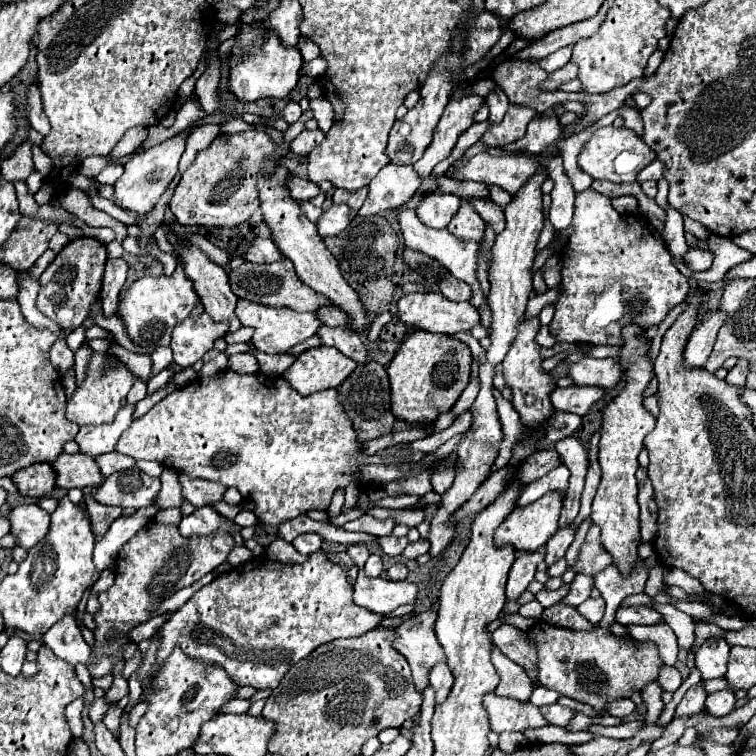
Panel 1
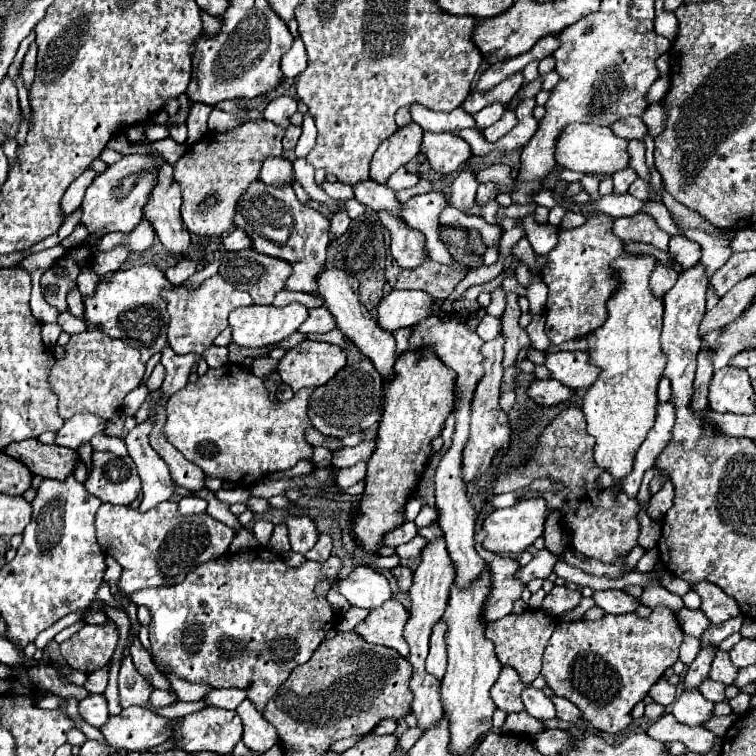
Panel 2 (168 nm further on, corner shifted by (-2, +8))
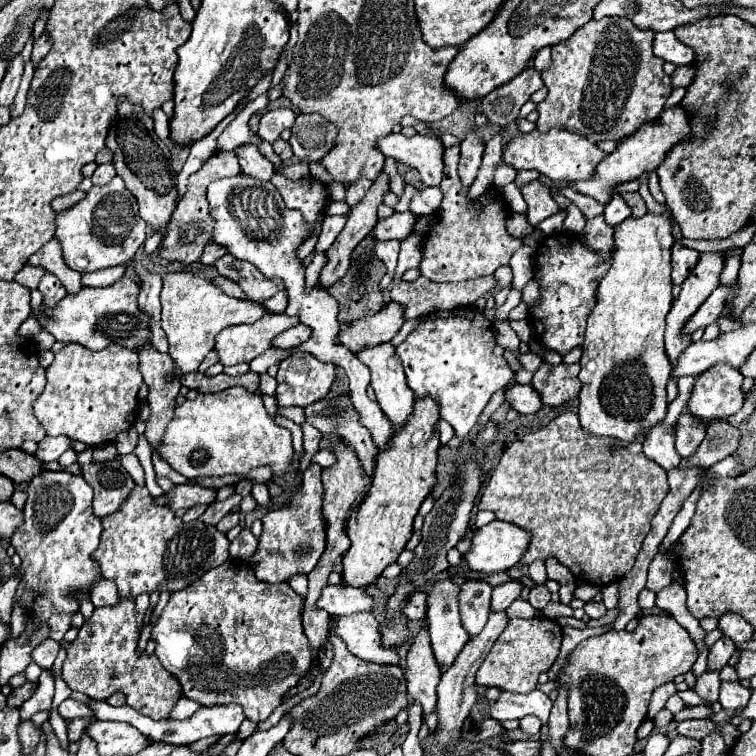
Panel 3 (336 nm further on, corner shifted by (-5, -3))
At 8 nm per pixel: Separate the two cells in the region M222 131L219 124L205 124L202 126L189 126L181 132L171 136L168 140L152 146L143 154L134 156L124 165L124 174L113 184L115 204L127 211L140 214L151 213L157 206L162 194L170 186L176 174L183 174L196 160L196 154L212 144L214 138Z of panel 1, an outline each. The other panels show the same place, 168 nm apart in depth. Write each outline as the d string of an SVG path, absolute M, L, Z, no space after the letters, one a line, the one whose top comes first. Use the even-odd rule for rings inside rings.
M205 124L202 126L197 126L190 132L188 140L186 140L186 150L180 158L179 162L179 174L183 174L196 160L196 154L200 150L206 149L210 144L212 144L214 138L219 136L222 131L219 124Z
M189 126L181 132L171 136L168 140L152 146L143 154L134 156L132 160L124 165L124 174L113 184L115 204L127 211L140 214L151 213L154 206L157 206L162 194L170 186L172 178L178 174L180 158L186 150L186 140L190 132L197 126Z

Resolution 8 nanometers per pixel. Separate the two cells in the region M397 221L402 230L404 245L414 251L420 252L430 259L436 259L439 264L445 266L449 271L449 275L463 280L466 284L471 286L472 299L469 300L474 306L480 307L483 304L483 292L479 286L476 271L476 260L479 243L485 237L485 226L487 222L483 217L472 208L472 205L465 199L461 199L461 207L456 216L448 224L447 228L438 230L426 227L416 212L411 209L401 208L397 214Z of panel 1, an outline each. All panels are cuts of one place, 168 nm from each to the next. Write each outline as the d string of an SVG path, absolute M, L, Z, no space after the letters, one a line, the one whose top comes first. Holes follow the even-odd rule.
M461 199L461 207L456 216L448 224L447 229L459 240L480 243L485 237L487 222L472 208L465 199Z
M399 209L397 221L402 230L401 233L405 247L420 252L426 257L430 257L430 259L436 259L439 264L445 266L445 268L449 271L449 275L458 278L458 280L463 280L463 282L470 285L473 295L469 302L471 302L474 306L480 307L483 304L484 297L486 296L483 295L477 276L475 275L479 243L475 243L474 241L459 240L456 236L450 233L447 228L438 230L426 227L426 225L419 220L418 216L416 216L416 212L411 209Z

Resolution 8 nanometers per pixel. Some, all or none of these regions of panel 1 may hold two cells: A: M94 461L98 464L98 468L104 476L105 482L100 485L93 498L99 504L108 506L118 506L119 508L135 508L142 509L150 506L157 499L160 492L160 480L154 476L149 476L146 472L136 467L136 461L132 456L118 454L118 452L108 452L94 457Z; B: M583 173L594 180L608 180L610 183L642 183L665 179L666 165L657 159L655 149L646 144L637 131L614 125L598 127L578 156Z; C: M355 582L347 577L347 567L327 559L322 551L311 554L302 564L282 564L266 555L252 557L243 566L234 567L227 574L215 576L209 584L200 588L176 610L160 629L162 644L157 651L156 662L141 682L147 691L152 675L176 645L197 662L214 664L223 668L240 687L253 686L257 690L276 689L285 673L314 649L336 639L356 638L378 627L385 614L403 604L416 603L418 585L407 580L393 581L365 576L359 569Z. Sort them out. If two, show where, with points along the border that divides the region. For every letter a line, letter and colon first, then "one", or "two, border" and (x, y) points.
A: two, border (135, 466), (114, 471), (104, 479)
B: two, border (657, 159), (648, 163), (637, 174), (637, 181)
C: two, border (352, 582), (353, 601), (357, 605), (383, 616)

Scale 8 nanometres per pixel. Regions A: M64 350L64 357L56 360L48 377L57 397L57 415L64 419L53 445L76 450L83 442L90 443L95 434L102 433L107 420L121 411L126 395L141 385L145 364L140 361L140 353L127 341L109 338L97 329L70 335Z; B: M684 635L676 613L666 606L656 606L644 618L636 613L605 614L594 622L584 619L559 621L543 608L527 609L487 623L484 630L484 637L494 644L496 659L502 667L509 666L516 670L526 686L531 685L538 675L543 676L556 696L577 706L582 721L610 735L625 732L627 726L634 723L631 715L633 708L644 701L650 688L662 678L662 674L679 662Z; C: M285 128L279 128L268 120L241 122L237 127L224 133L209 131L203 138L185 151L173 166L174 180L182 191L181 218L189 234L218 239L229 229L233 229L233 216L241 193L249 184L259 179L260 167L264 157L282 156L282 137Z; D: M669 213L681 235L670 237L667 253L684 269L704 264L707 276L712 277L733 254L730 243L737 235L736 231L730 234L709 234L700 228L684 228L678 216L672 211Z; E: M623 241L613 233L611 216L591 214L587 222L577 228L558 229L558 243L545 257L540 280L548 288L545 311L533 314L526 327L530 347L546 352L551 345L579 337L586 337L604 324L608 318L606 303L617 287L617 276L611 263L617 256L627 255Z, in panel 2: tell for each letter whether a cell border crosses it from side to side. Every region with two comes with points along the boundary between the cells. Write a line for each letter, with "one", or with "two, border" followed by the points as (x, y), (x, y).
A: two, border (64, 419), (74, 413), (87, 412), (98, 415), (106, 421)
B: two, border (559, 621), (555, 625), (544, 648), (540, 669), (541, 674)
C: one
D: two, border (680, 235), (688, 237), (699, 246), (699, 262)
E: two, border (544, 311), (544, 330), (552, 344)

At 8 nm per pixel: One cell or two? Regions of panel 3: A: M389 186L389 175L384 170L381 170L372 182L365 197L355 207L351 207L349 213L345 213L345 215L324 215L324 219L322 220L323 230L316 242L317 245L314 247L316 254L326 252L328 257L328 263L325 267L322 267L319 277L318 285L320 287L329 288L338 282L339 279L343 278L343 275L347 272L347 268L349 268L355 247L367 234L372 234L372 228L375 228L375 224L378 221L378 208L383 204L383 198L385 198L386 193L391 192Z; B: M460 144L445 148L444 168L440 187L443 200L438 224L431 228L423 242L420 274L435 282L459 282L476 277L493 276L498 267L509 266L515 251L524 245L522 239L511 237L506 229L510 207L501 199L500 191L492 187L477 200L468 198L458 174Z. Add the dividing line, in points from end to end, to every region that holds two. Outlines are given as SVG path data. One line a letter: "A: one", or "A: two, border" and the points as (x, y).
A: two, border (350, 212), (343, 228), (326, 251)
B: one

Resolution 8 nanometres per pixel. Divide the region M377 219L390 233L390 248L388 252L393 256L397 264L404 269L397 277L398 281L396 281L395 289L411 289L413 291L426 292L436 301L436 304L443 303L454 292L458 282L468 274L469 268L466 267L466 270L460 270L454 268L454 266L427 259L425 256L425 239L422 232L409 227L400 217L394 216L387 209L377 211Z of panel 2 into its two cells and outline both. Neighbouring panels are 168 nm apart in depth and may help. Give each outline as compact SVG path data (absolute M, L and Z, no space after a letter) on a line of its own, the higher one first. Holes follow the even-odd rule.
M387 209L377 211L377 219L390 233L388 252L403 269L416 268L416 265L427 260L422 232L409 227L400 217L394 216Z
M424 260L416 268L404 269L399 273L395 289L411 289L429 294L436 304L443 303L458 282L468 274L469 268L460 270L434 260Z

